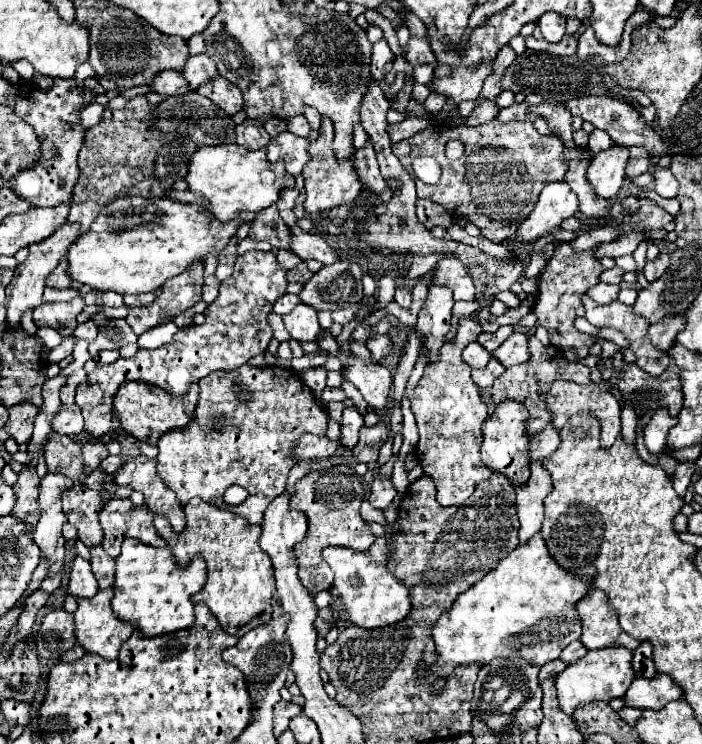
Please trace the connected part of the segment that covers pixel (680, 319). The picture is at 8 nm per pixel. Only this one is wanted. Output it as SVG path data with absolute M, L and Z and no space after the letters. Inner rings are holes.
M680 312L680 314L674 314L674 316L666 316L660 322L652 324L650 330L648 330L648 336L650 336L650 340L656 348L666 352L666 348L672 346L676 334L682 332L684 326L686 326L686 312Z

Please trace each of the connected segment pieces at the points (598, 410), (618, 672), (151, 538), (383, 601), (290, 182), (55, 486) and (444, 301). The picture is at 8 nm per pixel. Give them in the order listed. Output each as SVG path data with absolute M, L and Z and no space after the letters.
M556 380L546 394L546 402L552 412L552 424L556 424L556 428L562 428L570 420L570 416L574 416L576 412L592 412L592 414L596 414L596 418L602 424L602 446L604 448L610 448L616 442L616 438L620 436L620 404L608 384L600 386L600 384L590 382L586 386L580 386L574 382Z
M610 646L602 650L590 650L582 660L570 664L564 672L556 676L558 700L560 708L572 716L578 704L590 704L594 700L610 702L614 698L622 698L634 680L634 672L630 670L630 650L624 646Z
M130 498L108 500L98 512L98 518L104 528L102 548L112 558L120 554L120 544L124 542L124 538L136 538L142 544L156 548L166 546L152 524L154 514L146 506L134 506Z
M328 546L322 552L322 556L330 564L336 576L334 588L340 592L340 600L344 602L352 624L360 628L380 628L380 626L396 624L410 614L412 610L410 590L388 568L376 566L368 556L368 552L354 552L352 548Z
M238 144L200 148L190 160L186 182L192 192L208 198L208 212L220 222L252 222L256 212L280 200L280 190L294 188L294 176L290 176L282 164L272 166L266 158L266 148L252 152Z
M48 472L40 480L40 522L34 528L34 542L40 546L42 556L50 562L50 574L58 572L60 566L64 566L64 538L62 538L62 526L66 522L66 516L62 512L62 492L72 488L72 480L64 476L62 472Z
M432 282L428 288L426 302L424 302L420 316L418 316L418 324L416 324L416 330L426 336L422 352L428 352L430 362L436 360L436 356L440 354L440 348L444 344L444 336L450 330L452 306L454 306L452 290Z

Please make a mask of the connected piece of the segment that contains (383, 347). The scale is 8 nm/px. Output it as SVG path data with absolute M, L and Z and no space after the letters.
M372 334L366 342L366 348L370 350L372 354L372 360L374 362L380 362L382 358L386 358L388 354L392 354L394 350L394 342L388 334Z

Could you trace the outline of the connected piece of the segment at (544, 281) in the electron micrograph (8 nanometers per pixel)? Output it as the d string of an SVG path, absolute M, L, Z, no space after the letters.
M560 244L554 250L554 256L548 260L546 268L538 276L538 292L536 292L536 302L532 312L538 318L538 326L546 328L550 332L550 342L556 348L582 348L582 346L592 346L598 338L614 342L620 348L628 348L630 340L626 340L620 332L612 328L600 328L596 336L582 334L576 330L574 320L576 320L576 308L580 306L580 298L584 292L588 292L592 286L600 282L600 274L604 272L600 258L594 256L596 248L586 250L586 252L576 252L570 244Z

